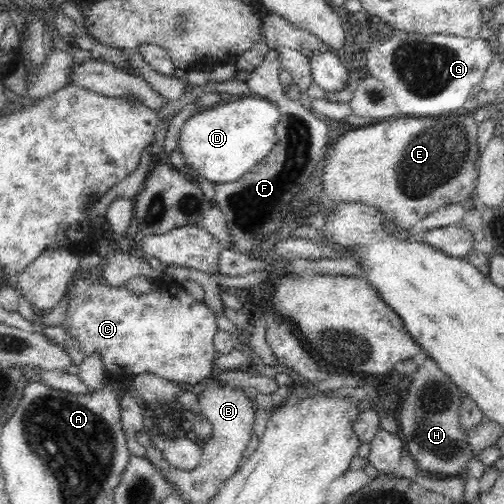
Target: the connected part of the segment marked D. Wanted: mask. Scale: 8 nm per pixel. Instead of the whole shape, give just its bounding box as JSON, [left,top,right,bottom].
[179,94,280,183]

